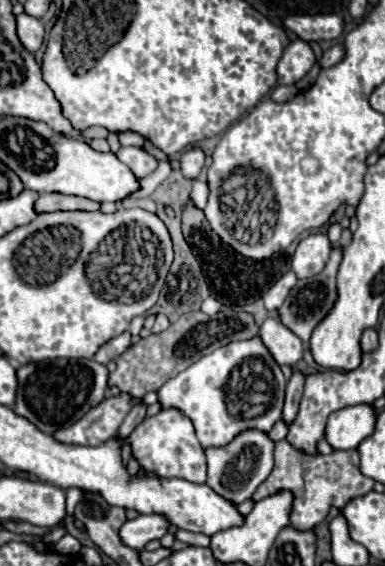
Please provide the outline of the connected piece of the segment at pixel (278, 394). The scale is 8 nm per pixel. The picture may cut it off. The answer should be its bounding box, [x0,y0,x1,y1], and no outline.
[157,337,285,449]

